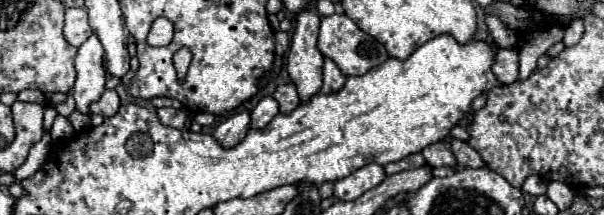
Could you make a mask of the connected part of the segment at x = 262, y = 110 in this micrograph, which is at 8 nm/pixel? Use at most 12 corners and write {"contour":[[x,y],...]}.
{"contour":[[264,97],[250,115],[250,127],[266,127],[278,115],[278,103]]}

